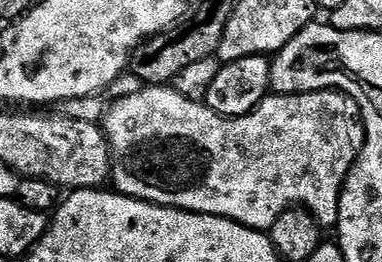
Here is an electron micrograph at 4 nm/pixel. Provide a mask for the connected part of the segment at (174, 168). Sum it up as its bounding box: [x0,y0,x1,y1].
[102,85,364,231]

